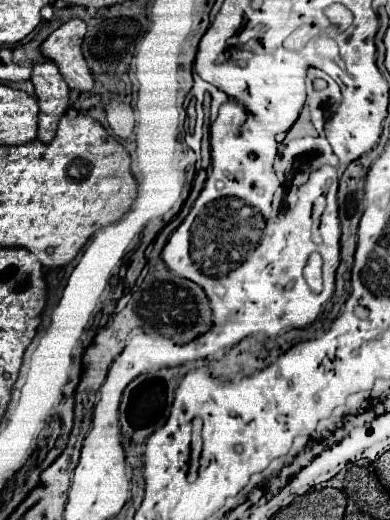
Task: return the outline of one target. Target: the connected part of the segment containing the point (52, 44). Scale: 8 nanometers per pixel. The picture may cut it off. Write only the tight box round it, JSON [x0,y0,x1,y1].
[40,18,94,92]

